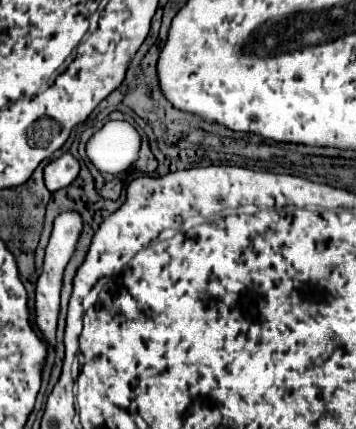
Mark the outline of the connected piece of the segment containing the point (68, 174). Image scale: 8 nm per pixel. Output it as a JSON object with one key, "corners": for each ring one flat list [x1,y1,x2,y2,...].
{"corners":[[64,153,62,157,58,157,56,161,52,161,44,167,44,183,46,183,48,191,54,193,58,189,68,187,76,179,78,171,80,171,78,161,70,153]]}

